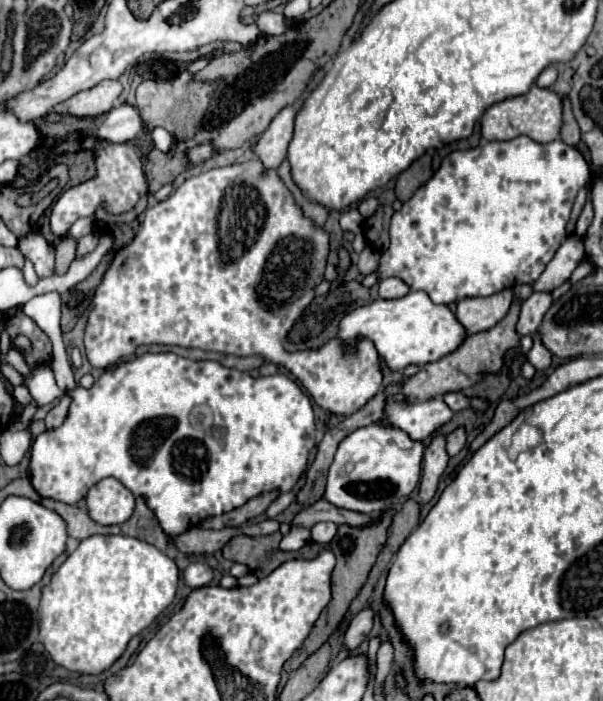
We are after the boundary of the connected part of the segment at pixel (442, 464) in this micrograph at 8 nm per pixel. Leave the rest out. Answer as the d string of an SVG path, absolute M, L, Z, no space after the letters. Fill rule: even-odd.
M438 433L432 437L424 451L424 461L422 461L422 483L420 483L420 497L424 503L432 499L436 493L438 481L448 465L448 453L446 453L446 437Z

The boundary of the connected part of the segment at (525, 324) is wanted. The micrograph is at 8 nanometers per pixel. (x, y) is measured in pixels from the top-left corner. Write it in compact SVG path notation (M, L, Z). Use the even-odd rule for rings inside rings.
M532 293L520 307L520 317L516 323L516 333L518 335L534 335L542 323L542 317L552 305L552 293Z

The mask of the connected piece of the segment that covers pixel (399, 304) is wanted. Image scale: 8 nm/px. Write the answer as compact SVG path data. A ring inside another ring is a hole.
M410 291L400 299L376 299L368 305L346 313L338 323L336 337L342 345L354 347L358 339L370 339L390 371L400 371L408 365L426 365L458 349L464 341L464 327L446 305L436 305L424 291Z

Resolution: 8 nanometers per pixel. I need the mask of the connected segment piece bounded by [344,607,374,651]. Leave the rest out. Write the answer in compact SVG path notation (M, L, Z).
M364 607L364 609L352 619L352 623L350 623L350 627L348 627L346 635L344 635L344 647L346 647L346 649L354 651L354 649L366 639L366 635L368 635L370 629L372 629L372 619L374 619L374 613L372 613L370 607Z

